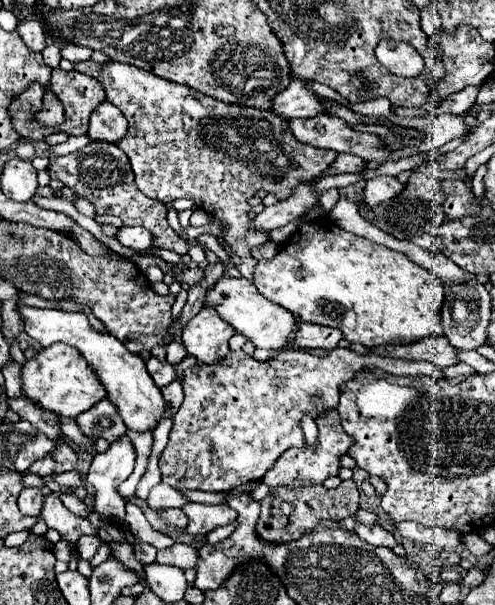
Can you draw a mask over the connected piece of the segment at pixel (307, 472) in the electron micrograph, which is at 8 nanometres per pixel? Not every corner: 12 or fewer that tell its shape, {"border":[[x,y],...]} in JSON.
{"border":[[334,409],[318,415],[318,445],[286,450],[262,479],[288,487],[324,483],[352,439]]}

